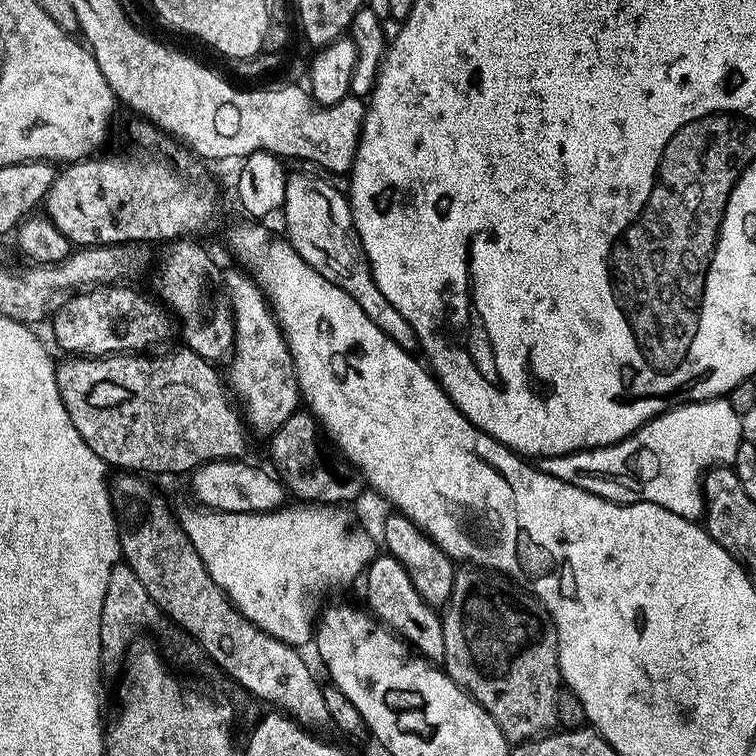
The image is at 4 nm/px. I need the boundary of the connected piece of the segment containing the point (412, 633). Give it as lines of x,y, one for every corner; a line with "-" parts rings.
387,554
373,555
372,563
368,565
363,580
364,588
368,591
367,607
371,615
381,624
391,628
397,636
404,637
424,659
433,662
443,661
446,638
441,613
423,600
421,594
414,588
414,582
410,582
410,574
406,574
402,562

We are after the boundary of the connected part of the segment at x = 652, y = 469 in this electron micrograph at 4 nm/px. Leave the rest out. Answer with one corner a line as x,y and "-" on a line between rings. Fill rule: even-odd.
731,399
693,400
660,413
625,440
568,456
549,456
542,468
595,496
617,502
645,500
696,522
704,514
702,477
709,468
734,460
745,435
740,424
742,417
734,410

